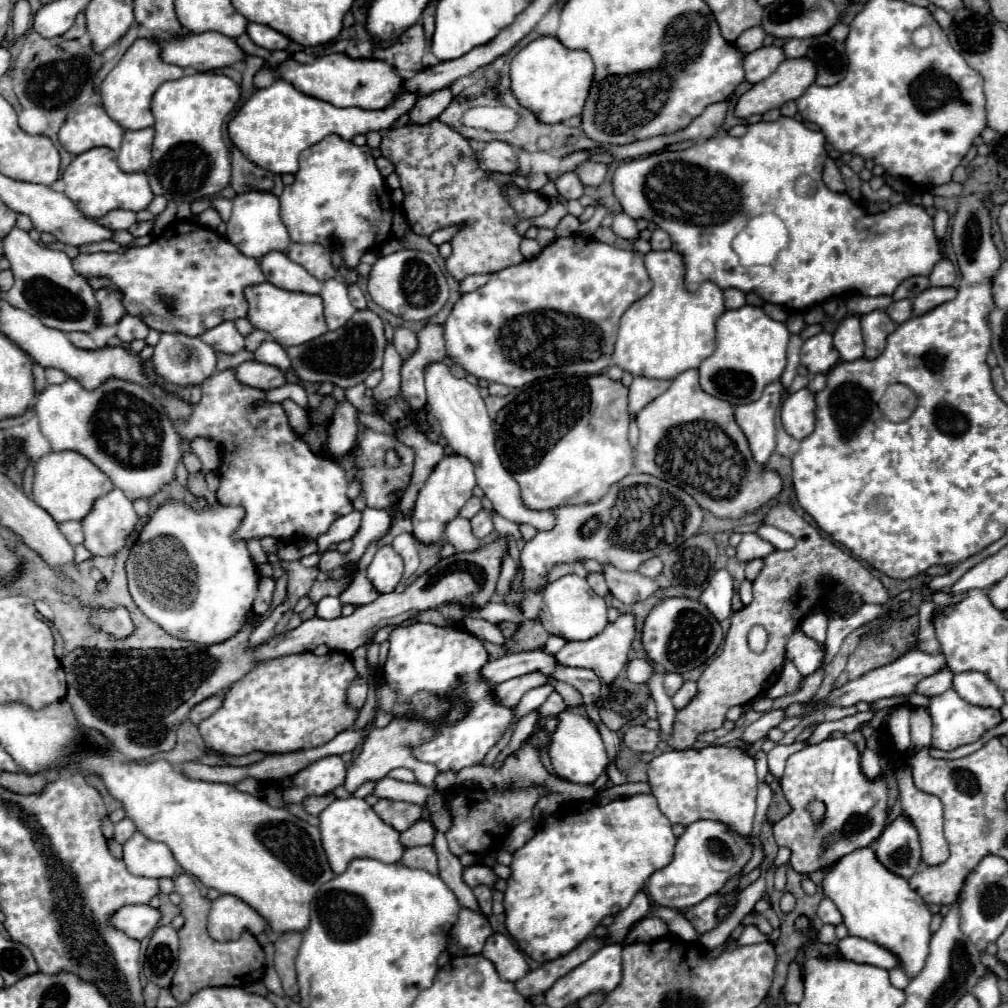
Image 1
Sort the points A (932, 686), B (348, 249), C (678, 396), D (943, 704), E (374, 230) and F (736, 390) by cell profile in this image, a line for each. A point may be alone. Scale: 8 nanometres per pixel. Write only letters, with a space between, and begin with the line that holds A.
A
B E
C
D
F

